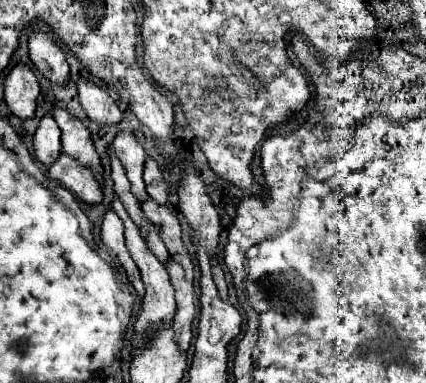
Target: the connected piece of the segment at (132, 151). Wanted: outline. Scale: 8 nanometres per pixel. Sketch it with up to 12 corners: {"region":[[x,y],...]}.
{"region":[[119,132],[113,150],[127,172],[135,198],[147,198],[143,154],[131,132]]}

